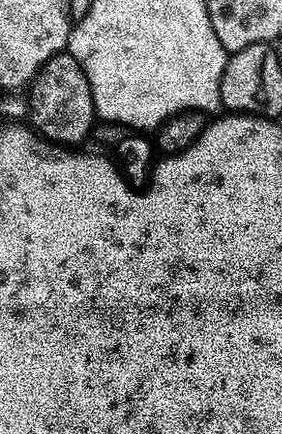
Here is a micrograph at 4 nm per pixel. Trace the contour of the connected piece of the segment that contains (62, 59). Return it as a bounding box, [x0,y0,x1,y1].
[28,53,97,145]

